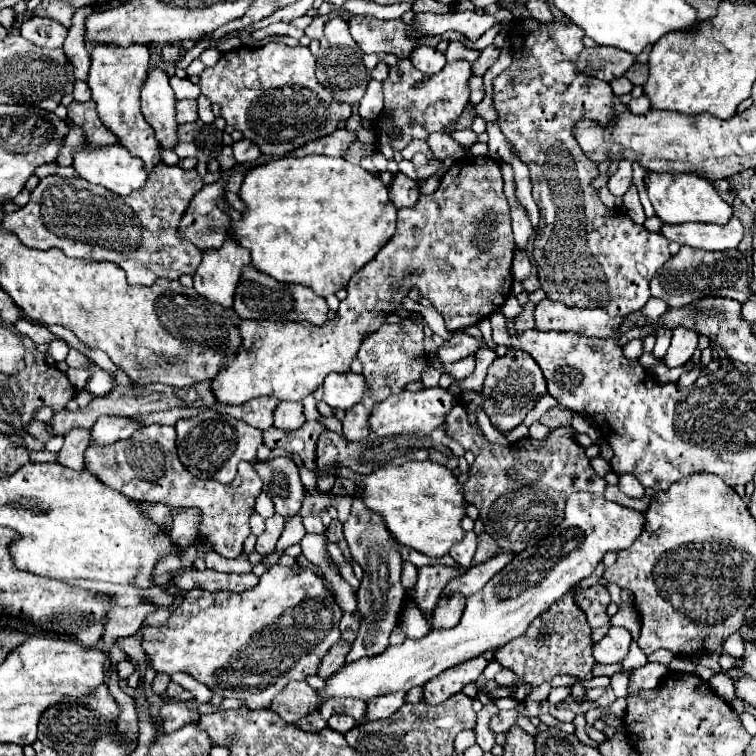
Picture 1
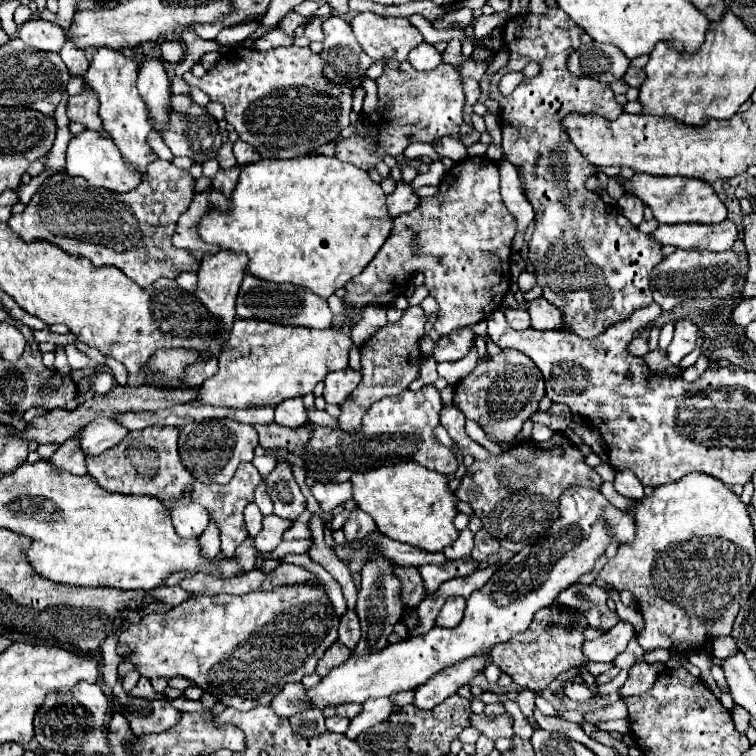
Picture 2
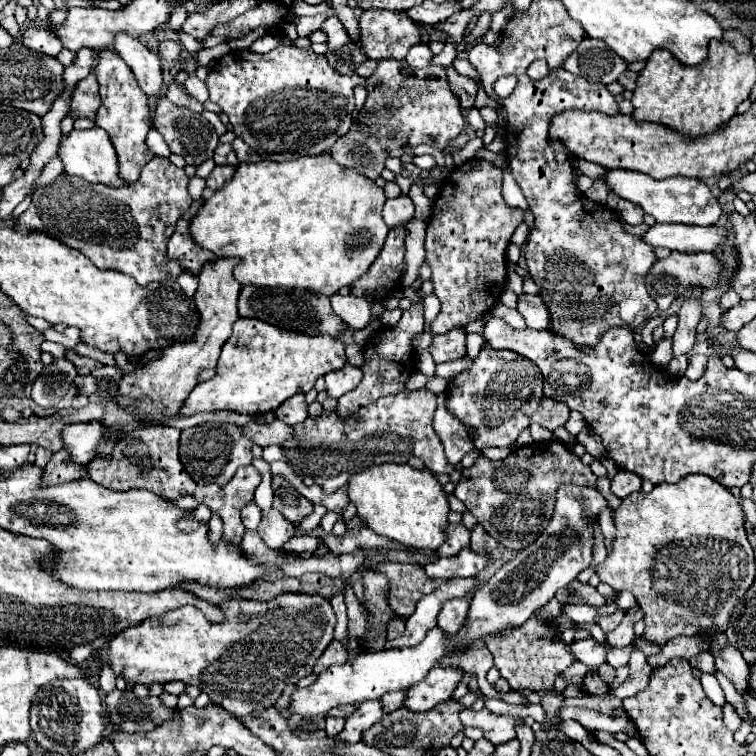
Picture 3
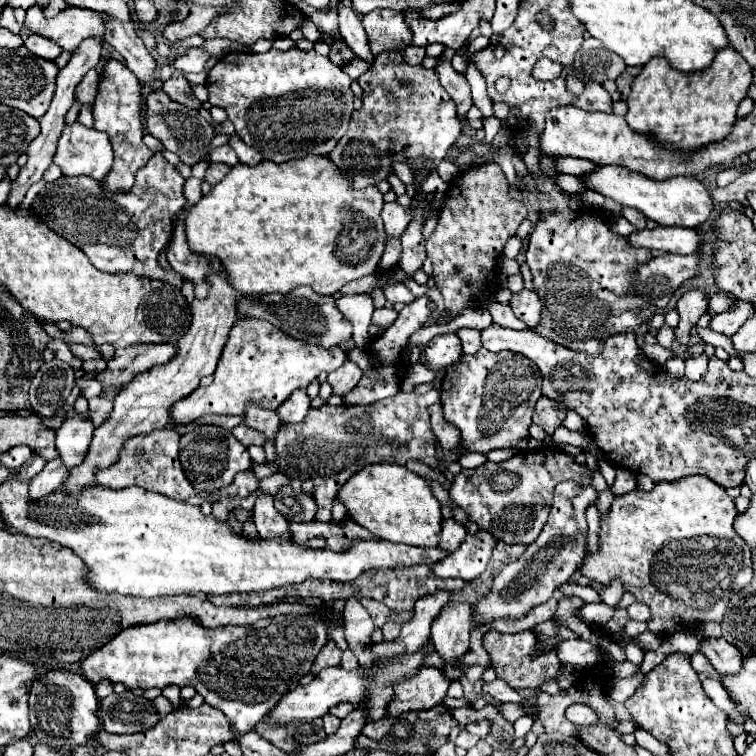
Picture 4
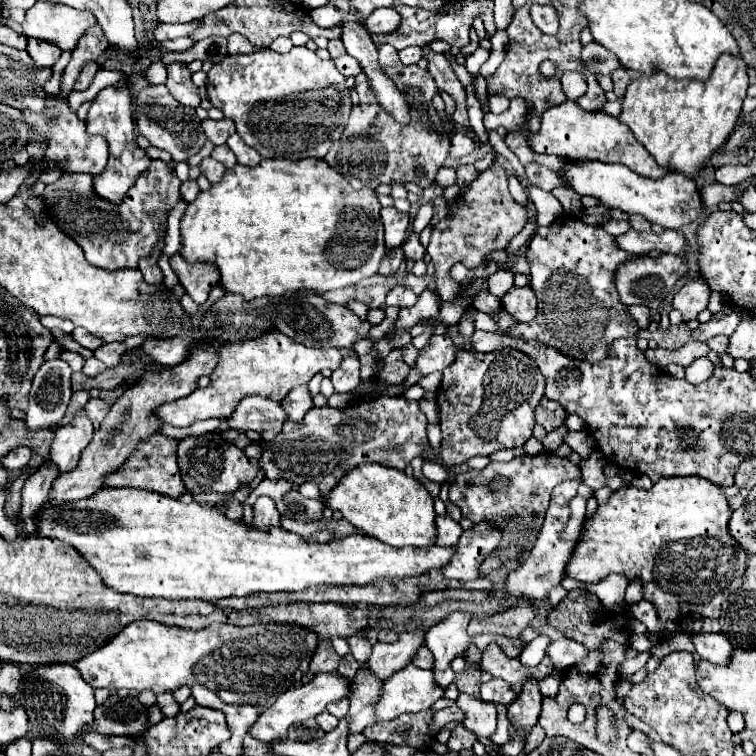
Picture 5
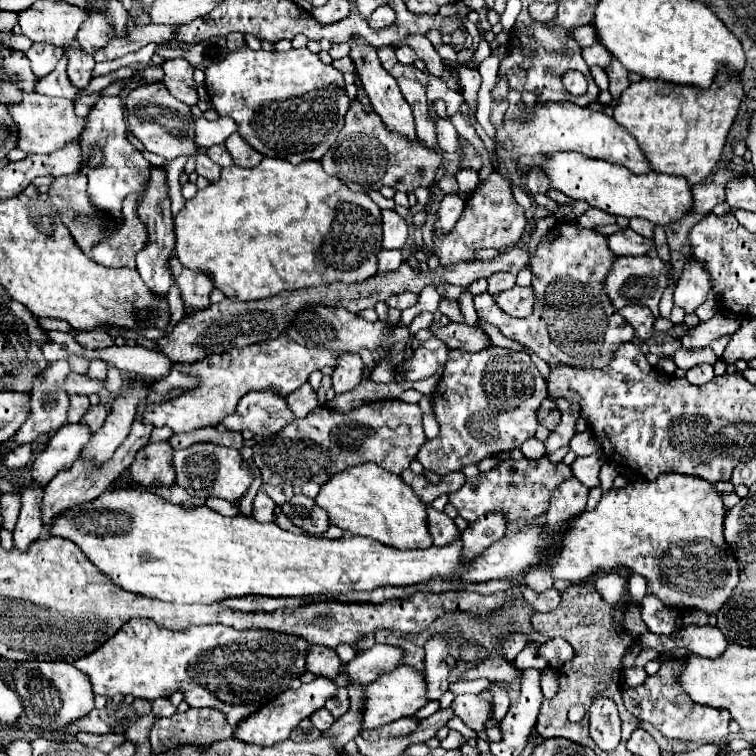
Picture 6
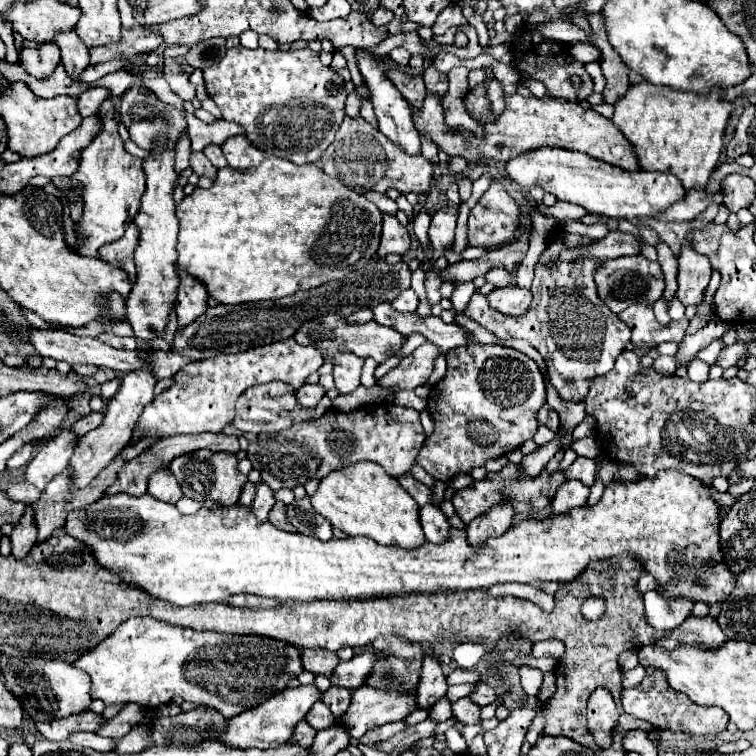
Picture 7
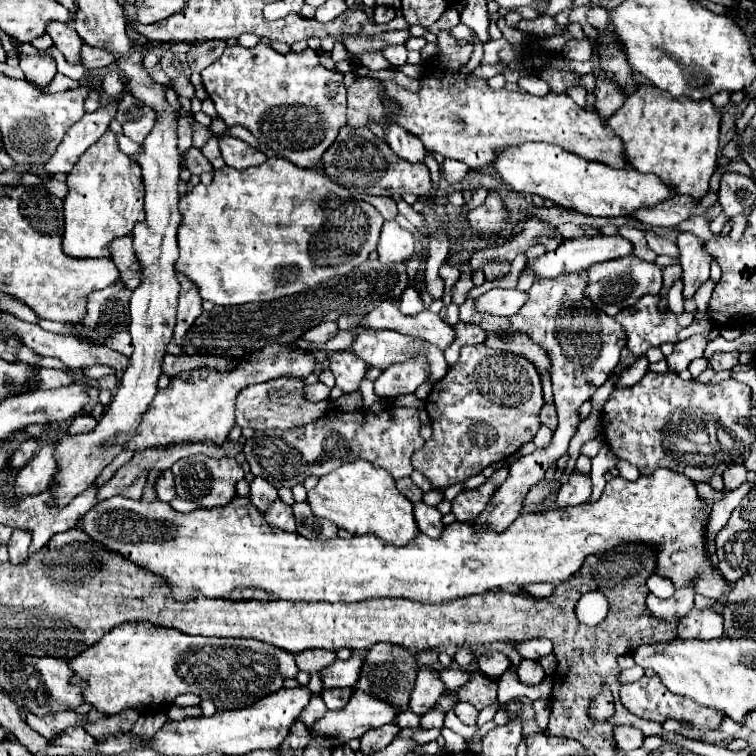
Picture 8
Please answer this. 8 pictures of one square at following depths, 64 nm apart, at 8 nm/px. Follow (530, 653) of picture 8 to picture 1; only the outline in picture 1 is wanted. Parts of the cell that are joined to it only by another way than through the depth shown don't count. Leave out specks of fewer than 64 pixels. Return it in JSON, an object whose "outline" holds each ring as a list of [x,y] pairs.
{"outline":[[[610,626],[608,634],[594,644],[594,660],[600,664],[620,662],[628,654],[632,636],[624,627]]]}

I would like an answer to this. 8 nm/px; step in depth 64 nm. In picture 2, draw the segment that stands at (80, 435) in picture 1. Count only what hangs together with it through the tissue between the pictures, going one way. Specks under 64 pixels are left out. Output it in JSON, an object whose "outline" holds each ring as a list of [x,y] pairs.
{"outline":[[[76,438],[66,440],[66,444],[62,444],[62,448],[58,448],[54,452],[54,456],[50,458],[50,464],[56,470],[64,470],[64,472],[70,472],[70,474],[76,474],[76,476],[86,474],[84,454],[78,448],[78,440]]]}

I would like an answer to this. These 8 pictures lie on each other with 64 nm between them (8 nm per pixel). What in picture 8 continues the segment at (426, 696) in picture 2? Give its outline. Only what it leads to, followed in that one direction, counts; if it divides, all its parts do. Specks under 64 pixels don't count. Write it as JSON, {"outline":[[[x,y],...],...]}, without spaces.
{"outline":[[[354,692],[342,710],[328,710],[318,724],[312,724],[312,738],[334,738],[342,744],[364,736],[372,728],[390,724],[398,716],[396,708],[364,692]]]}

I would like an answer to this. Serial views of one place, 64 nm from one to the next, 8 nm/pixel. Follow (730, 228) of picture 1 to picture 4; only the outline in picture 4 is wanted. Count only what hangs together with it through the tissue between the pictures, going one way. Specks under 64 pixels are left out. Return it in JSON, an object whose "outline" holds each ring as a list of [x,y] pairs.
{"outline":[[[656,226],[654,230],[640,230],[628,236],[630,246],[646,250],[664,250],[674,254],[694,254],[700,246],[700,234],[692,228]]]}

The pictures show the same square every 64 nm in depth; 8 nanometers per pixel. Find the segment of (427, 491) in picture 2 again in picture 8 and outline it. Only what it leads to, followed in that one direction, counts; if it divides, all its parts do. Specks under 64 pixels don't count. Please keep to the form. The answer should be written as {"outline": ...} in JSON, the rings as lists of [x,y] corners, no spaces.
{"outline":[[[366,460],[342,464],[342,468],[320,476],[316,488],[308,490],[306,502],[316,516],[332,520],[338,528],[344,528],[356,536],[372,532],[380,540],[396,546],[404,546],[418,536],[412,502],[398,492],[396,482],[388,472],[368,464]]]}

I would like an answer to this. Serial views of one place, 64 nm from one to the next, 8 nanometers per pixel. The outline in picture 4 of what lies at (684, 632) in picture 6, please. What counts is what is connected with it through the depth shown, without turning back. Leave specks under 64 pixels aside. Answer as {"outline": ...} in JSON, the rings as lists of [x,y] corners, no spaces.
{"outline":[[[704,636],[702,644],[700,644],[700,652],[710,660],[710,664],[722,672],[722,674],[734,674],[740,670],[742,660],[740,660],[740,652],[738,648],[734,648],[732,644],[728,644],[722,636],[712,638],[712,636]]]}

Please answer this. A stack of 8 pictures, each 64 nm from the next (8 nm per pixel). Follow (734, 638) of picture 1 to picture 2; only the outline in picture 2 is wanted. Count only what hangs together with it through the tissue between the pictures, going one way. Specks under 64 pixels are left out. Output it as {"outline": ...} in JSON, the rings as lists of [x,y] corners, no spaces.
{"outline":[[[718,636],[714,642],[712,642],[712,654],[716,658],[726,658],[726,656],[732,656],[732,652],[736,652],[736,640],[730,638],[730,636]]]}

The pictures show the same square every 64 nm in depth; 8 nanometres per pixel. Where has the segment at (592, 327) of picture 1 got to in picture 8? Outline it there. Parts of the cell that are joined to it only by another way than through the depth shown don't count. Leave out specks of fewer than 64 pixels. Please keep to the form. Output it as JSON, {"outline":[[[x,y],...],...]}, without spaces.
{"outline":[[[492,288],[486,294],[478,296],[474,300],[478,312],[488,312],[494,316],[514,316],[526,302],[528,294],[520,290],[504,290],[504,288]]]}

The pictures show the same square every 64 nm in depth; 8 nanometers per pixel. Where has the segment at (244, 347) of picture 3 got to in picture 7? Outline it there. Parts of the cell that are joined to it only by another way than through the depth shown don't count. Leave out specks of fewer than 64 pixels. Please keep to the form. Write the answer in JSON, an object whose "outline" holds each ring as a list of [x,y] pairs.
{"outline":[[[294,338],[258,346],[248,352],[228,356],[222,354],[188,364],[174,376],[174,384],[168,390],[160,392],[144,408],[130,442],[136,444],[144,438],[168,438],[178,434],[202,434],[202,432],[220,434],[224,426],[228,426],[234,420],[234,402],[246,388],[268,384],[274,380],[282,380],[292,384],[294,388],[300,388],[304,380],[312,372],[316,372],[322,364],[324,358],[316,348],[298,346]]]}

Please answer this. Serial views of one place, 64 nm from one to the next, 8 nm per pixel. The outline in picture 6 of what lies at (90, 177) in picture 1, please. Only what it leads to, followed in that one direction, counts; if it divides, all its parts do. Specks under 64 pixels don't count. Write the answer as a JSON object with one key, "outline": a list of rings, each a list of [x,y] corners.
{"outline":[[[24,92],[20,104],[4,104],[18,128],[18,144],[16,148],[24,150],[26,154],[50,154],[58,148],[66,146],[74,138],[82,134],[86,126],[84,118],[78,118],[74,112],[74,100],[68,98],[50,98],[36,92]]]}

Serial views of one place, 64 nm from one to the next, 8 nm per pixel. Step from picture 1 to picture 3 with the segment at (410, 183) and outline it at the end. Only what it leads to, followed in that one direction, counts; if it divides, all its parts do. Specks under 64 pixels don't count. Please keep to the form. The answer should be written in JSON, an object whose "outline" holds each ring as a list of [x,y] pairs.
{"outline":[[[408,196],[386,200],[384,210],[382,210],[382,218],[388,228],[396,228],[396,226],[406,224],[412,218],[412,214],[414,214],[414,204]]]}

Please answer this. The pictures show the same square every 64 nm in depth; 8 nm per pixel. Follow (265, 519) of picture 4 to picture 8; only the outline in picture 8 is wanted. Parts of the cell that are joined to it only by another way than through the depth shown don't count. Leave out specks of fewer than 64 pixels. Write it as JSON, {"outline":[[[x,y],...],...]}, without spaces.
{"outline":[[[260,476],[252,478],[252,482],[250,482],[250,502],[252,502],[260,512],[266,512],[268,504],[270,504],[272,500],[276,500],[276,498],[278,498],[278,492],[276,492],[276,488],[274,488],[268,480],[264,480],[264,478],[260,478]]]}

